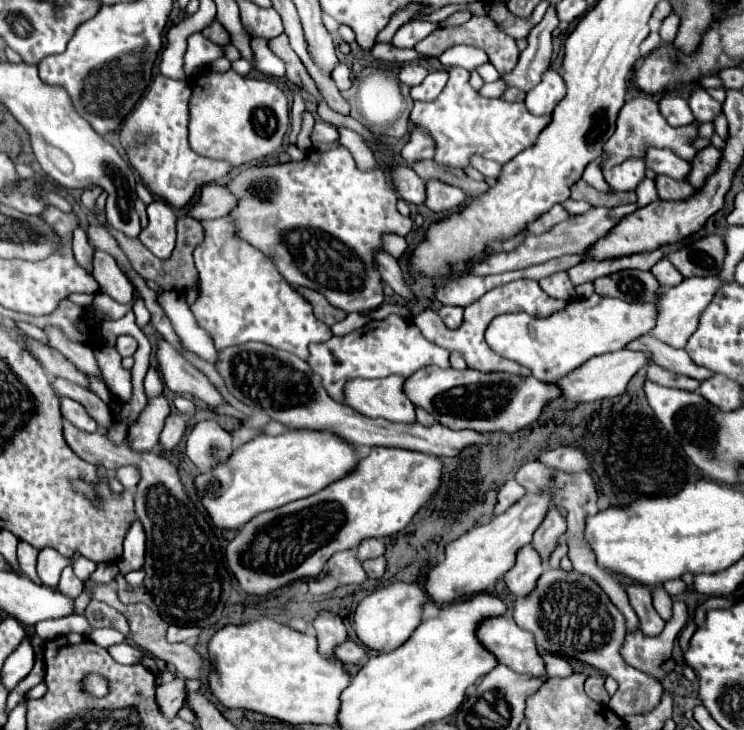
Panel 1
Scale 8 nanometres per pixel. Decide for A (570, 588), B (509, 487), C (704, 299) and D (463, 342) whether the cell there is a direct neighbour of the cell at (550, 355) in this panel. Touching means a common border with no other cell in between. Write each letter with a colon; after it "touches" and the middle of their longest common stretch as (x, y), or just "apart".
A: apart
B: apart
C: touches (659, 310)
D: touches (508, 312)

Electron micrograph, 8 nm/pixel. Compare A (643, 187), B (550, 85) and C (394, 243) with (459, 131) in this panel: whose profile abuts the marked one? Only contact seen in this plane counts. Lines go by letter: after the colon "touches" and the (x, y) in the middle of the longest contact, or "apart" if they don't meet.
A: apart
B: touches (532, 112)
C: apart

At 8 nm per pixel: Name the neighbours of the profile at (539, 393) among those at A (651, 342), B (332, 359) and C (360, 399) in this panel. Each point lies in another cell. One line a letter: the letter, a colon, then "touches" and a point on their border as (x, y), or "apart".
A: apart
B: touches (427, 366)
C: touches (407, 395)

